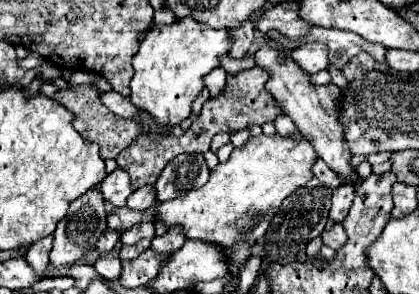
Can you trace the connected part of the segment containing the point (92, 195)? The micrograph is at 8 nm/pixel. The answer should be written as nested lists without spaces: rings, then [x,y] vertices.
[[[96,186],[90,188],[88,192],[84,192],[80,198],[76,198],[70,204],[68,214],[62,218],[62,222],[58,222],[58,228],[54,232],[54,248],[50,252],[50,262],[54,266],[70,266],[76,260],[80,260],[88,250],[92,250],[92,246],[96,244],[100,234],[106,230],[104,206],[106,206],[106,200]]]

